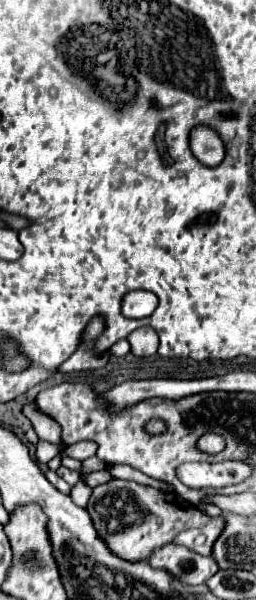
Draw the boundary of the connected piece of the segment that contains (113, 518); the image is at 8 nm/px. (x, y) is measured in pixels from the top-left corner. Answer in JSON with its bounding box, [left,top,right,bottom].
[86,479,224,561]

